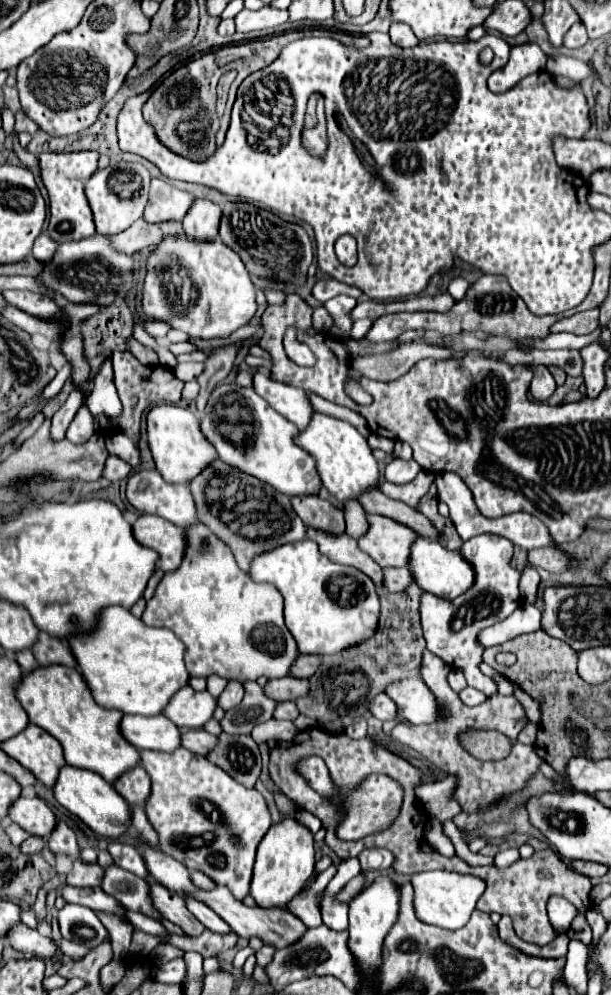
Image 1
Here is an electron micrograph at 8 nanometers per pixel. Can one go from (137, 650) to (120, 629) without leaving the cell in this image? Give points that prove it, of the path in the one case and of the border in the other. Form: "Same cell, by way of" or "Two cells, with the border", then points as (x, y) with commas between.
Same cell, by way of (124, 644)

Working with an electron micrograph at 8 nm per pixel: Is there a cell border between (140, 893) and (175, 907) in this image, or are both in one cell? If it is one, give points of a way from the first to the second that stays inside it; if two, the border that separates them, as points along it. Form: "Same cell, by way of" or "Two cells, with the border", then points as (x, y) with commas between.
Two cells, with the border (150, 883), (150, 891), (154, 902), (154, 907), (156, 907), (156, 909), (158, 909), (158, 911), (162, 913), (164, 919)

